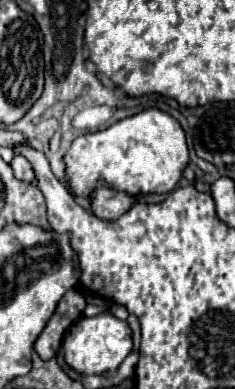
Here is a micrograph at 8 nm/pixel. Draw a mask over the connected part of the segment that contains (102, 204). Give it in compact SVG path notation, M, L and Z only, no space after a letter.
M97 188L91 192L91 210L101 220L115 220L127 208L131 208L137 200L125 192L113 190L113 188Z

